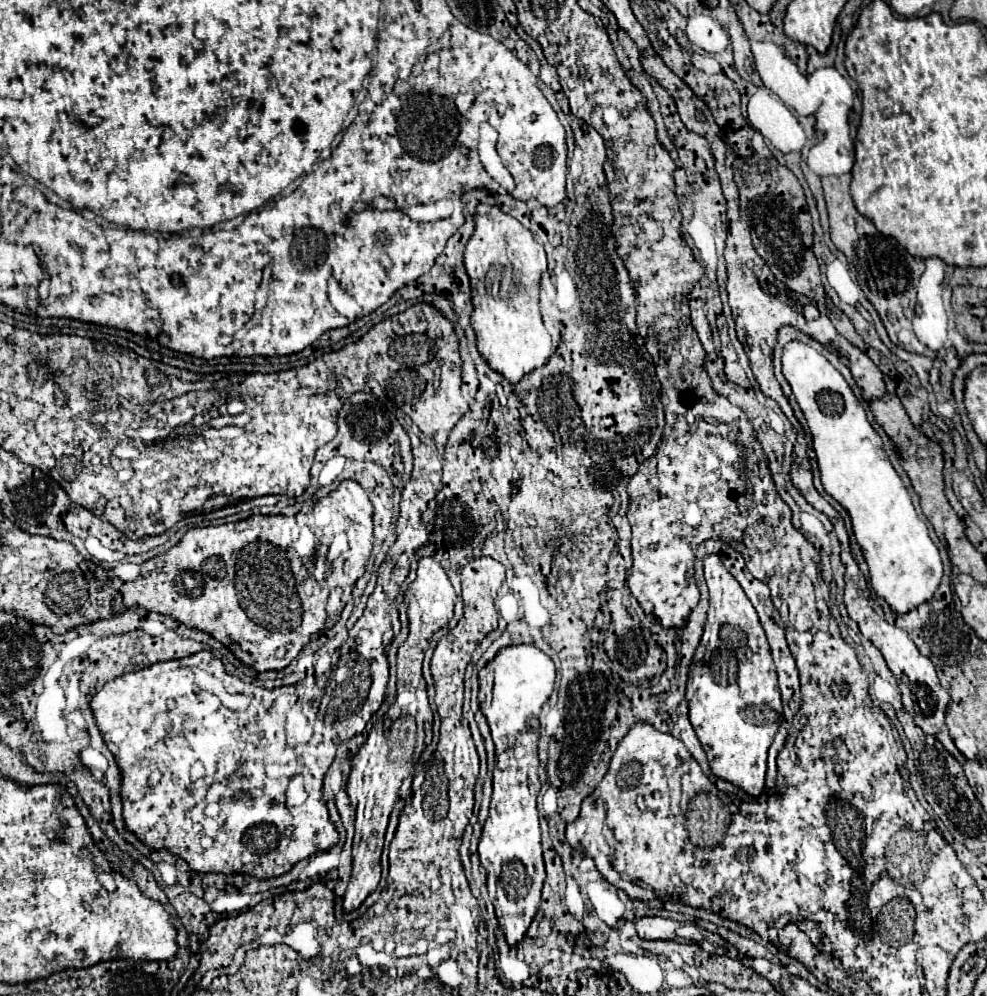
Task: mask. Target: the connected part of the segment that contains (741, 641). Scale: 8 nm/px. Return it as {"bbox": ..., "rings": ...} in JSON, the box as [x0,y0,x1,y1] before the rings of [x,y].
{"bbox":[689,555,783,797],"rings":[[[707,555],[703,567],[709,587],[709,613],[701,645],[689,667],[689,719],[703,745],[713,775],[759,797],[765,787],[767,749],[773,743],[773,735],[777,733],[783,715],[777,673],[765,631],[743,587],[717,555]]]}

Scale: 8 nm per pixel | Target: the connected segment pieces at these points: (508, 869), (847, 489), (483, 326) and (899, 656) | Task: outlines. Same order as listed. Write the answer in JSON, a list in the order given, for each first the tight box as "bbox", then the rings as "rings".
[{"bbox":[479,645,555,945],"rings":[[[535,645],[505,647],[479,671],[479,707],[489,723],[497,757],[489,817],[479,839],[479,857],[489,875],[489,899],[509,945],[517,945],[525,937],[539,911],[545,881],[539,815],[535,807],[541,787],[537,777],[539,729],[535,719],[551,695],[553,683],[555,665],[551,657]]]},{"bbox":[783,341,943,613],"rings":[[[797,341],[783,349],[783,375],[809,423],[823,487],[851,517],[855,539],[869,565],[873,591],[887,601],[893,613],[909,613],[927,603],[943,577],[939,549],[933,545],[927,525],[919,521],[911,495],[883,449],[883,439],[871,427],[849,383],[821,353]]]},{"bbox":[465,207,551,383],"rings":[[[491,207],[489,215],[475,215],[475,233],[465,247],[465,269],[473,287],[473,315],[471,327],[477,335],[477,349],[491,369],[501,373],[509,383],[519,383],[521,377],[551,357],[551,335],[543,327],[539,313],[539,281],[547,271],[547,257],[541,243],[533,239],[533,233],[517,219],[503,213],[499,207]]]},{"bbox":[795,465,951,747],"rings":[[[803,465],[797,469],[797,483],[795,487],[799,489],[799,493],[805,497],[805,501],[809,505],[813,505],[815,509],[823,511],[829,519],[833,519],[833,525],[835,525],[835,531],[837,531],[837,537],[841,539],[841,547],[843,547],[843,553],[841,553],[841,561],[845,563],[847,571],[845,571],[845,607],[847,607],[847,613],[853,621],[857,621],[863,637],[867,637],[879,651],[881,655],[885,657],[885,663],[887,667],[891,669],[891,673],[895,675],[897,683],[899,683],[899,689],[903,693],[903,707],[905,711],[915,719],[915,723],[927,733],[927,735],[933,735],[937,739],[941,739],[943,743],[947,743],[949,747],[951,745],[951,739],[949,739],[949,731],[947,731],[947,725],[945,725],[945,713],[951,705],[951,697],[947,691],[943,691],[943,687],[939,685],[939,679],[937,679],[937,673],[935,673],[935,667],[933,663],[929,663],[929,659],[925,659],[915,643],[909,639],[909,635],[905,635],[905,631],[901,629],[895,629],[893,625],[889,625],[885,619],[883,619],[883,609],[879,605],[875,605],[875,601],[869,597],[869,589],[867,589],[867,581],[863,577],[863,573],[859,571],[859,565],[855,561],[855,557],[851,555],[851,547],[849,547],[849,535],[845,531],[845,525],[843,525],[843,519],[841,515],[817,493],[817,489],[813,487],[813,475],[811,475],[811,469],[809,465]]]}]

